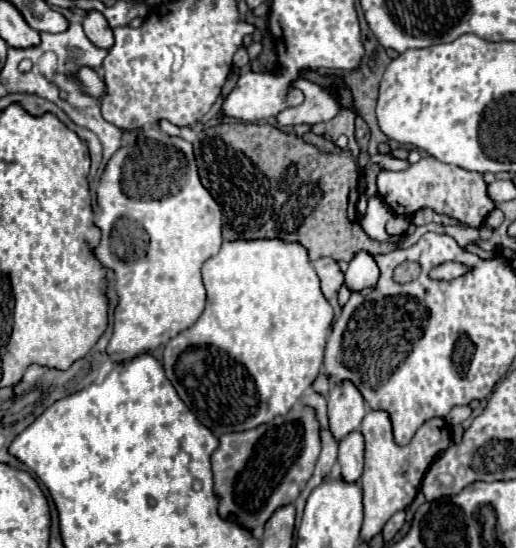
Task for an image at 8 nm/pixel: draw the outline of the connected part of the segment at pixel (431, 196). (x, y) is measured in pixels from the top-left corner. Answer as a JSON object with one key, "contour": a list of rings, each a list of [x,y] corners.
{"contour":[[[425,157],[419,163],[413,163],[405,171],[381,169],[377,175],[377,189],[379,189],[379,197],[381,196],[397,215],[410,216],[423,207],[429,207],[435,213],[453,217],[469,227],[481,227],[485,217],[495,207],[491,197],[487,195],[487,183],[483,181],[481,173],[473,173],[457,165],[441,163],[435,157]]]}

